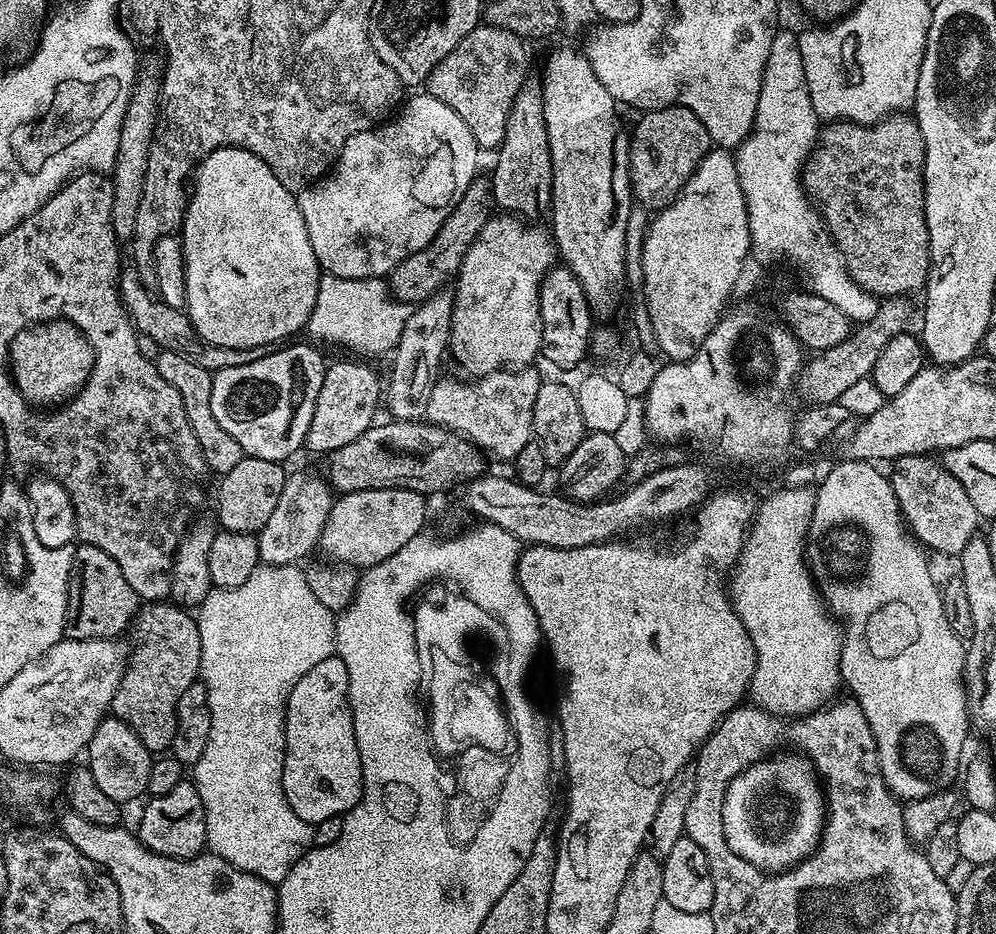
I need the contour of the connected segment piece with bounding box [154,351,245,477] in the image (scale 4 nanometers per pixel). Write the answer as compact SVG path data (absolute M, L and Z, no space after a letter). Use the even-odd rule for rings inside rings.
M161 351L154 361L158 374L170 382L182 397L182 406L186 409L186 418L190 422L190 430L194 430L194 438L198 438L198 446L202 446L204 467L209 473L216 472L217 477L225 476L238 462L242 462L244 451L222 426L218 426L218 418L214 418L214 409L210 407L210 390L212 389L212 373L206 371L198 362L190 362L190 358L182 358L182 354Z

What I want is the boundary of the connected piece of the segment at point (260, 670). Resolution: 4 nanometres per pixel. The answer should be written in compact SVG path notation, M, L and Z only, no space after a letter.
M283 564L282 566L274 567L272 565L260 565L257 567L253 574L250 574L250 578L246 578L246 582L242 582L242 586L234 586L233 588L213 588L208 593L208 597L198 605L198 619L196 625L198 626L198 634L200 635L200 641L202 642L202 658L200 659L200 674L199 679L206 686L208 691L208 705L210 706L210 738L206 738L206 750L202 750L202 758L198 758L198 762L194 766L194 783L198 794L202 798L202 806L206 810L206 846L207 849L218 857L221 857L224 861L230 862L235 868L241 869L243 872L254 874L256 877L262 878L264 881L270 881L273 884L283 883L287 879L289 870L300 860L300 857L304 855L314 840L314 828L313 825L308 824L304 819L300 818L298 814L294 813L294 810L290 808L289 802L286 800L285 790L282 786L282 770L284 769L284 756L285 756L285 706L288 703L290 691L297 685L297 682L302 678L303 674L309 673L318 662L325 661L326 658L335 655L336 645L336 619L335 613L326 609L326 606L322 605L322 602L315 597L314 592L310 589L309 583L305 580L305 571L300 568L299 565Z

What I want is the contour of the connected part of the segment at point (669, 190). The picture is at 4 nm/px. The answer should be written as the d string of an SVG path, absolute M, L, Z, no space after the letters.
M675 106L670 108L655 108L653 112L645 112L639 118L641 120L637 122L636 129L631 129L630 143L628 146L628 177L632 180L632 194L644 208L648 210L661 210L667 207L679 192L682 191L683 187L686 186L687 180L691 178L692 174L694 174L695 168L698 167L704 156L709 152L710 141L708 138L708 131L706 130L706 126L702 126L702 122L694 113L685 108L678 108Z

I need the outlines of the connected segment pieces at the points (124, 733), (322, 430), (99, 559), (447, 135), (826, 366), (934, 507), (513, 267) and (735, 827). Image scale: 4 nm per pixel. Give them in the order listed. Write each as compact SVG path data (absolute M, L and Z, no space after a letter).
M109 715L101 720L98 730L94 730L88 743L87 756L86 767L90 774L94 774L94 782L98 782L98 787L109 798L114 798L116 804L127 805L127 800L136 800L147 793L153 753L149 752L146 746L142 746L138 734L134 734L134 730L117 716Z
M340 360L337 364L329 363L324 369L322 390L318 390L318 402L314 402L314 418L310 418L310 430L306 430L304 448L312 452L331 454L334 450L342 450L342 446L350 446L377 419L376 407L382 404L382 376L368 364L359 364L356 360Z
M80 544L74 552L74 611L66 632L74 640L115 640L123 637L124 631L129 631L130 625L140 611L142 601L134 590L130 590L130 582L122 574L118 562L106 554L106 550L98 550L98 546Z
M421 94L421 96L410 97L408 105L406 104L407 100L387 122L366 130L362 134L354 134L354 138L350 138L350 142L346 142L346 146L342 146L342 154L336 159L330 174L321 176L319 180L315 180L310 186L303 188L296 196L298 206L302 210L302 218L306 222L306 234L310 234L310 246L314 246L314 258L329 276L354 278L355 280L387 277L403 260L410 258L410 254L422 250L432 242L434 234L438 234L438 230L442 230L442 222L446 222L449 214L456 209L462 194L466 194L470 182L475 180L478 175L476 159L482 156L481 149L476 146L474 134L470 134L470 126L466 126L466 122L462 118L458 118L458 114L454 114L454 110L450 110L450 106L446 106L446 102L438 102L438 98Z
M889 296L880 300L874 318L861 323L860 328L851 333L847 340L838 346L828 347L824 352L819 352L805 363L797 376L796 395L806 401L807 405L828 404L837 402L840 395L854 382L862 382L871 377L874 366L878 362L878 354L890 342L890 338L905 331L908 320L909 301L902 296Z
M928 454L899 456L898 459L891 461L890 468L894 498L898 498L900 515L910 529L911 535L925 549L933 548L944 556L959 557L961 550L978 532L974 502L970 502L962 482L958 482L954 474L947 472L939 459Z
M496 214L486 222L486 226L482 226L482 230L478 234L478 238L474 238L474 242L470 246L470 250L466 250L464 261L460 267L460 271L454 280L454 295L452 297L452 332L448 335L448 349L450 356L456 359L456 364L465 372L463 375L468 378L479 378L488 376L492 372L501 370L515 370L517 368L527 368L533 363L532 359L540 356L540 347L542 346L542 318L540 317L540 283L548 269L557 263L558 253L556 245L549 233L544 232L540 228L532 228L536 226L526 226L523 219L517 218L511 214Z
M776 754L742 769L728 783L722 802L722 826L730 850L769 874L799 864L816 849L825 815L821 781L800 754Z

